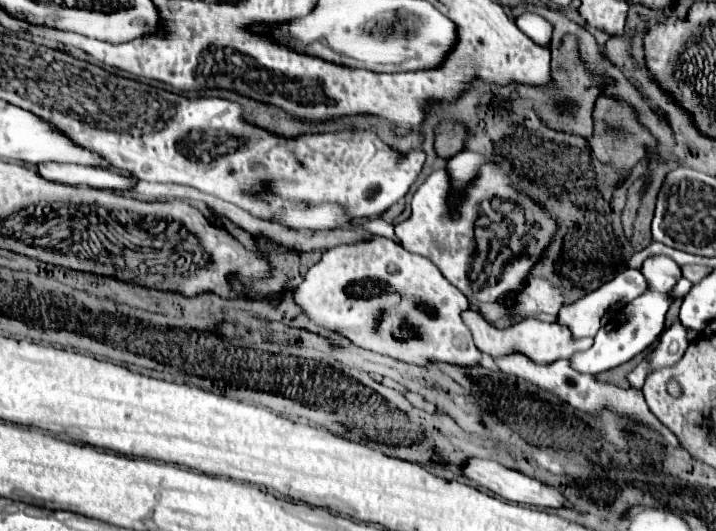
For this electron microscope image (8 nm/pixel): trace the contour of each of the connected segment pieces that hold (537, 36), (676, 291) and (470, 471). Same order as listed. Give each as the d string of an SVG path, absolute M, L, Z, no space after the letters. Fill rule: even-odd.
M525 11L525 13L521 13L521 15L515 19L515 23L517 23L517 27L519 27L533 43L537 43L537 45L549 49L553 25L551 25L545 17L541 17L541 15L537 15L537 13L531 13L531 11Z
M681 277L681 279L679 279L679 283L669 291L669 299L671 299L671 301L675 301L675 299L685 297L685 295L691 291L691 287L693 287L693 283L691 283L689 279Z
M471 457L463 463L461 473L471 479L477 481L477 485L493 491L495 495L509 499L509 501L517 501L517 503L529 503L529 505L539 505L539 507L563 507L567 505L565 497L549 487L543 485L519 471L507 469L497 461L489 461L489 459L477 459Z

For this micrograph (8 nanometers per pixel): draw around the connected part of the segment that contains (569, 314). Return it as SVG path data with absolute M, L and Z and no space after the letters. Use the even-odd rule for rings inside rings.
M625 269L615 279L603 283L597 291L585 295L583 299L579 299L571 305L563 305L559 311L559 323L567 325L575 337L593 337L597 333L597 329L601 325L605 325L609 321L609 317L613 317L617 307L623 307L625 303L633 301L637 295L643 295L645 289L647 289L647 279L643 279L641 269Z

